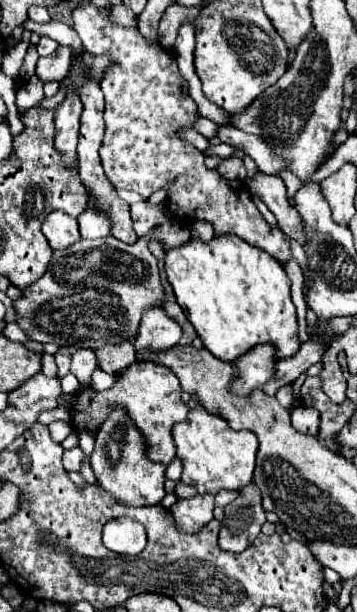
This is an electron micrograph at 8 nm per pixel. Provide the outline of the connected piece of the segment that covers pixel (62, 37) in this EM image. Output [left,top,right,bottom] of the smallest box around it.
[22,19,80,49]

